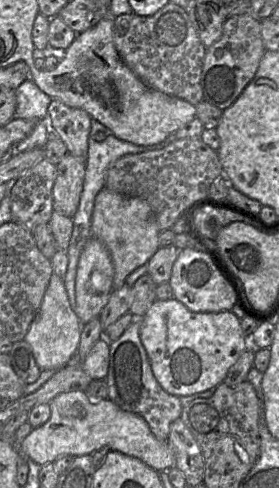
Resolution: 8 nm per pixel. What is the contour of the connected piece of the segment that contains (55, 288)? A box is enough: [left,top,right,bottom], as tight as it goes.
[24,273,82,371]

